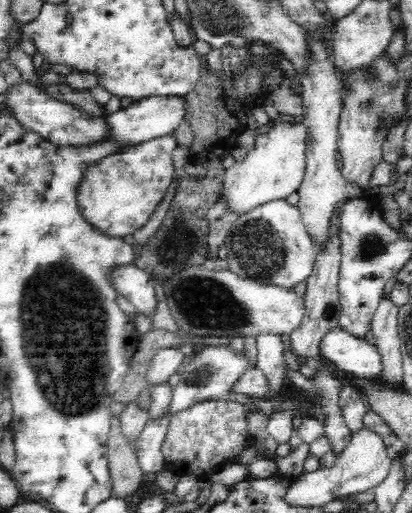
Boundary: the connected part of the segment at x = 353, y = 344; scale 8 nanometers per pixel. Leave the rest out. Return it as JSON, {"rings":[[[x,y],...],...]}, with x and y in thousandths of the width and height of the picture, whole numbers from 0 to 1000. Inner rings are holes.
{"rings":[[[825,635],[799,643],[777,663],[774,700],[799,708],[847,731],[913,741],[930,721],[913,673],[898,673],[886,661],[864,659]]]}

